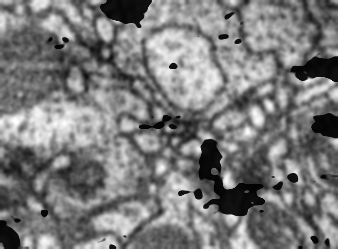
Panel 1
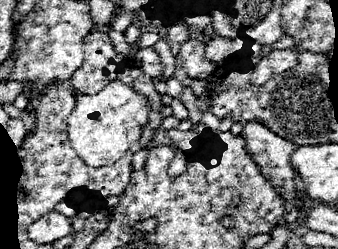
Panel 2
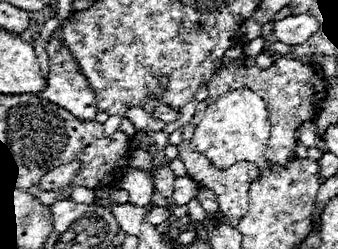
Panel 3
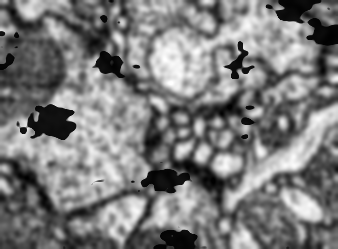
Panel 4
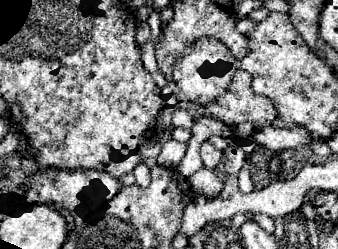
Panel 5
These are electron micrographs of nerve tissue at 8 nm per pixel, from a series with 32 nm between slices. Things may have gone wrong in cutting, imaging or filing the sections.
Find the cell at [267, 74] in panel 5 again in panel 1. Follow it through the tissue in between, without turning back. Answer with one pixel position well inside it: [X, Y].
[274, 20]

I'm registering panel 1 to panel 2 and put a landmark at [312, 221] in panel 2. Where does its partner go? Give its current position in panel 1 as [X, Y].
[45, 245]

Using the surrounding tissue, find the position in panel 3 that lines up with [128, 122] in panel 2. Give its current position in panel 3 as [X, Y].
[210, 130]

